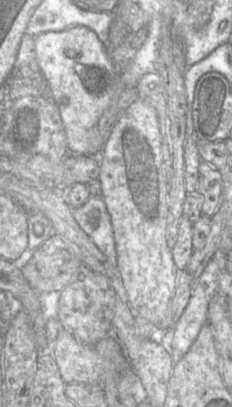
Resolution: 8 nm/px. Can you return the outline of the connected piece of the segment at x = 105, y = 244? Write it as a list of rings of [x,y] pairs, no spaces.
[[[90,196],[80,207],[72,208],[72,215],[80,228],[106,256],[117,271],[117,254],[111,217],[103,197]]]

